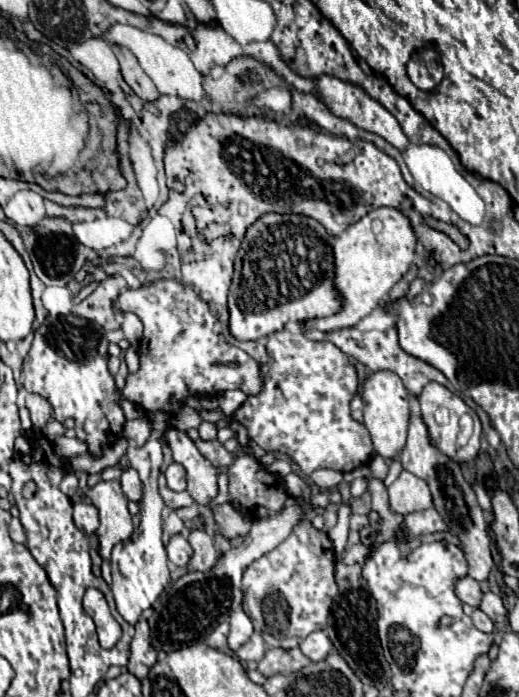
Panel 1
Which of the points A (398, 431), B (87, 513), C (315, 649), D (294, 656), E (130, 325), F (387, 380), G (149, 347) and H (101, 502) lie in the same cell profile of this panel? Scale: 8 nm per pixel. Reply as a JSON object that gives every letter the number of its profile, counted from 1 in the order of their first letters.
{"A":1,"B":2,"C":3,"D":4,"E":5,"F":1,"G":6,"H":7}

